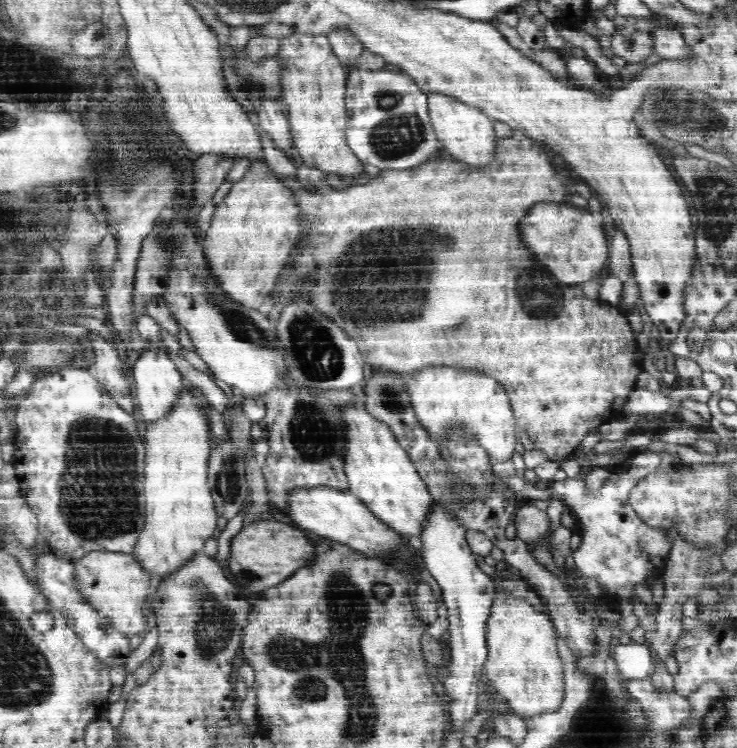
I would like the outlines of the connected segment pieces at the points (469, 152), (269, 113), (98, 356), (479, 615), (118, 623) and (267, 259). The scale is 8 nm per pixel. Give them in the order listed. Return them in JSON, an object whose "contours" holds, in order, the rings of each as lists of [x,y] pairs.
{"contours":[[[[440,93],[428,94],[428,108],[431,125],[441,142],[442,150],[453,159],[472,166],[488,166],[495,162],[497,134],[493,119],[479,108],[459,102]]],[[[267,99],[257,114],[259,126],[269,134],[275,146],[283,153],[290,154],[290,150],[294,147],[293,138],[288,117],[282,112],[282,106]]],[[[89,330],[86,338],[91,340],[94,356],[88,367],[90,373],[112,395],[114,401],[132,415],[137,407],[130,395],[126,375],[121,372],[122,361],[118,357],[118,351],[98,332]]],[[[436,505],[436,516],[428,524],[428,532],[420,536],[421,555],[425,568],[440,585],[443,602],[447,607],[450,634],[450,663],[448,678],[444,680],[446,692],[452,698],[450,706],[450,732],[460,732],[468,718],[478,714],[478,685],[484,679],[483,666],[487,658],[486,621],[488,620],[496,588],[492,576],[480,570],[476,556],[469,548],[467,530],[452,519],[445,508]]],[[[95,551],[72,560],[72,564],[77,594],[109,622],[112,630],[128,637],[144,633],[145,611],[153,590],[150,588],[149,573],[138,564],[133,553]]],[[[265,161],[255,163],[258,164],[258,170],[248,169],[245,176],[234,183],[227,195],[216,205],[212,222],[201,239],[201,250],[208,262],[209,274],[213,276],[225,298],[247,309],[263,310],[272,288],[275,288],[280,269],[284,268],[284,260],[288,258],[288,252],[292,252],[292,244],[296,244],[299,210],[292,198],[292,188],[286,183],[289,178],[276,175],[269,167],[268,170],[262,170]]]]}

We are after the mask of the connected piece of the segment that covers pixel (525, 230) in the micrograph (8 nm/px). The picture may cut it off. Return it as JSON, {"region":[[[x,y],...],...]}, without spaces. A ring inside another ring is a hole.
{"region":[[[536,204],[536,208],[524,216],[524,224],[519,226],[524,246],[561,283],[573,286],[600,277],[609,257],[610,244],[607,244],[604,228],[596,223],[596,218],[589,212],[586,214],[580,208],[564,204]]]}

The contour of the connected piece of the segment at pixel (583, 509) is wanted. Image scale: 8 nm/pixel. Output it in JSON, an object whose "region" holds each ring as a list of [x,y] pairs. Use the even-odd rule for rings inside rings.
{"region":[[[645,450],[638,456],[634,454],[634,458],[630,455],[624,458],[618,466],[618,474],[612,472],[598,490],[588,490],[585,482],[575,477],[553,481],[551,487],[556,496],[562,496],[570,504],[584,528],[582,544],[572,552],[570,563],[584,577],[598,580],[606,592],[618,594],[617,604],[630,598],[636,584],[646,582],[646,578],[649,582],[662,579],[666,572],[666,568],[662,568],[666,566],[670,552],[666,532],[652,530],[655,526],[644,524],[629,504],[629,494],[635,484],[651,475],[658,466],[660,454],[650,454]]]}

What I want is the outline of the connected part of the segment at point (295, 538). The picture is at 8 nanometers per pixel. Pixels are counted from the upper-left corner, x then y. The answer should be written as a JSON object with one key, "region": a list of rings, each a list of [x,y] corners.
{"region":[[[270,518],[246,524],[234,538],[230,546],[230,556],[228,560],[228,572],[232,580],[236,580],[240,588],[249,592],[251,597],[258,594],[252,592],[262,592],[270,588],[272,584],[280,584],[288,576],[292,576],[298,568],[310,564],[314,560],[314,546],[310,538],[302,532],[302,562],[300,562],[300,530],[298,527],[286,526],[286,524],[276,522]]]}

